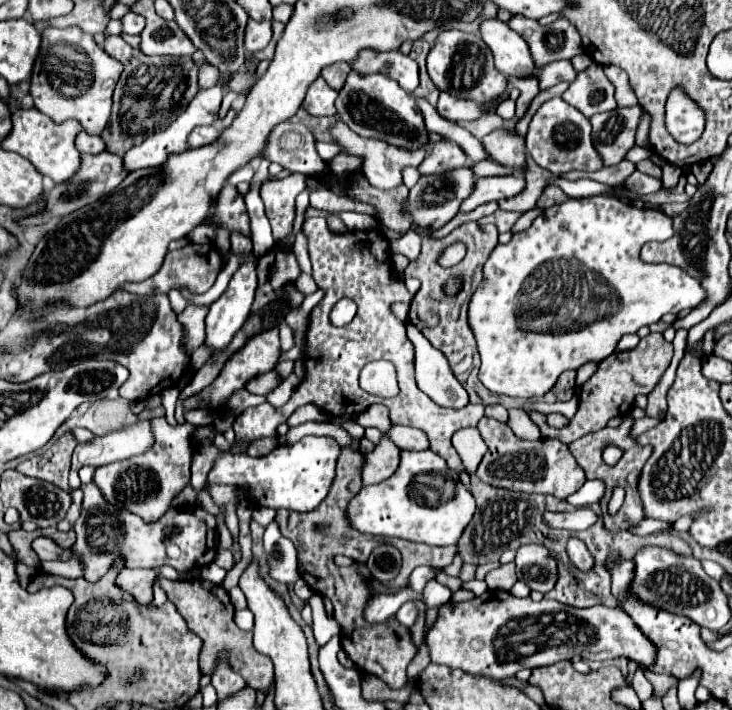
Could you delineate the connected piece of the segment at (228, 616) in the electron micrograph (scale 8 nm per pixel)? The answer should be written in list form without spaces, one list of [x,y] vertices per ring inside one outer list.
[[[159,577],[159,581],[161,581],[161,587],[167,591],[167,597],[177,605],[179,613],[187,621],[189,629],[203,639],[203,649],[199,655],[201,673],[211,673],[219,651],[229,649],[231,651],[231,667],[245,679],[245,683],[253,689],[267,691],[267,687],[273,681],[273,661],[269,661],[269,657],[265,657],[263,653],[257,653],[257,649],[253,647],[253,633],[251,631],[243,631],[235,625],[233,605],[229,601],[227,591],[221,585],[209,583],[205,579],[169,581],[169,579]]]

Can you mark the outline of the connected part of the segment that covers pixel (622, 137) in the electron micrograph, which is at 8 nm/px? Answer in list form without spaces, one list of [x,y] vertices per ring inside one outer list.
[[[617,107],[591,117],[593,145],[605,165],[617,165],[635,145],[635,133],[643,117],[643,107]]]

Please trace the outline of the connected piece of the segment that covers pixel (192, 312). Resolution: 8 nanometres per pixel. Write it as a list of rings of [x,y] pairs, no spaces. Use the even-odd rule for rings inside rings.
[[[187,305],[179,313],[179,321],[185,325],[185,345],[189,353],[197,349],[205,341],[205,313],[209,313],[209,305]]]

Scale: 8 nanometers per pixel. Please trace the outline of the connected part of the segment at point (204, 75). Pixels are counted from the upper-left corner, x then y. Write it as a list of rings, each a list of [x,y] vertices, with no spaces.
[[[201,63],[199,65],[199,87],[201,89],[213,87],[217,77],[219,77],[219,73],[217,73],[217,69],[213,65],[209,65],[209,63]]]

